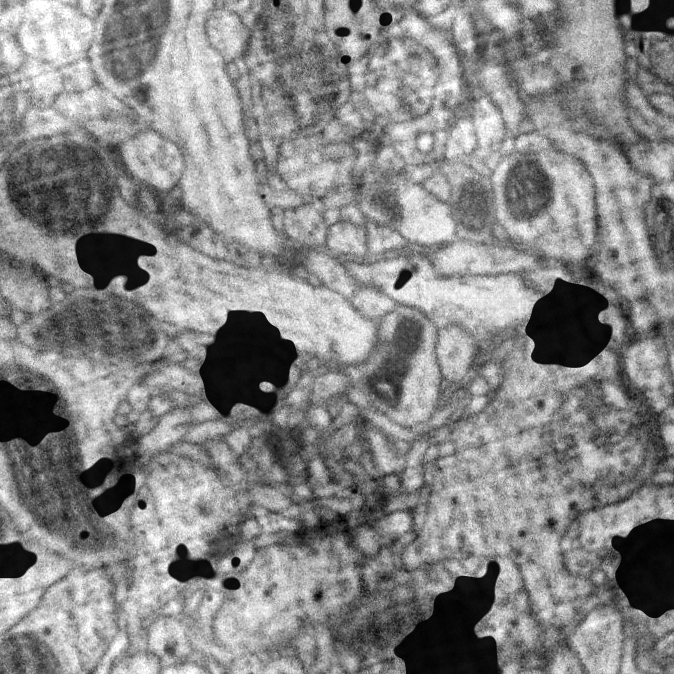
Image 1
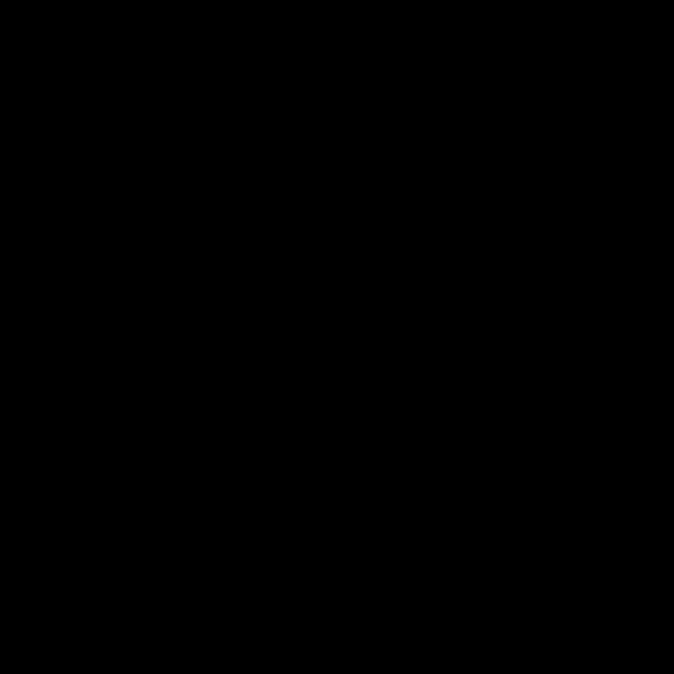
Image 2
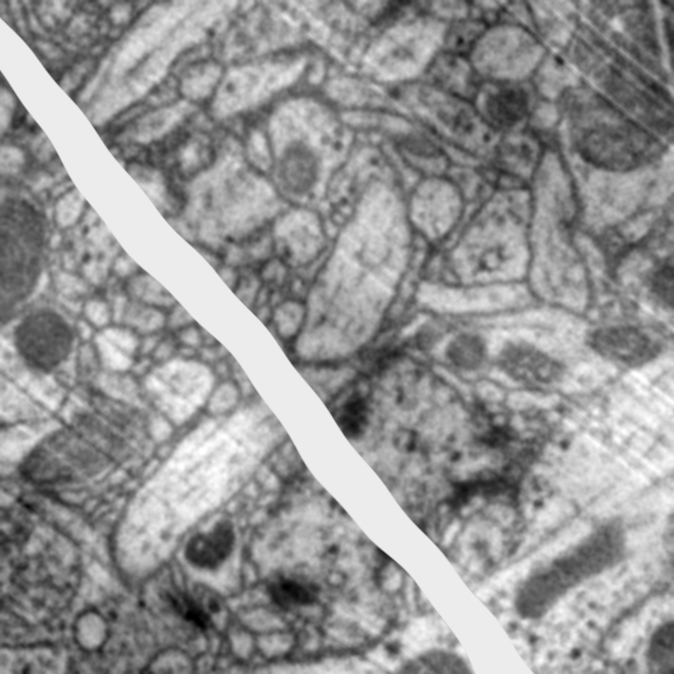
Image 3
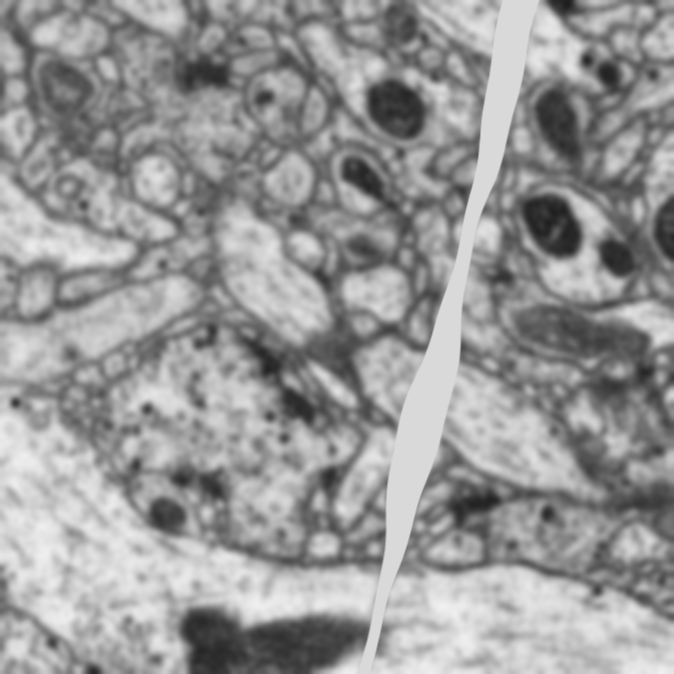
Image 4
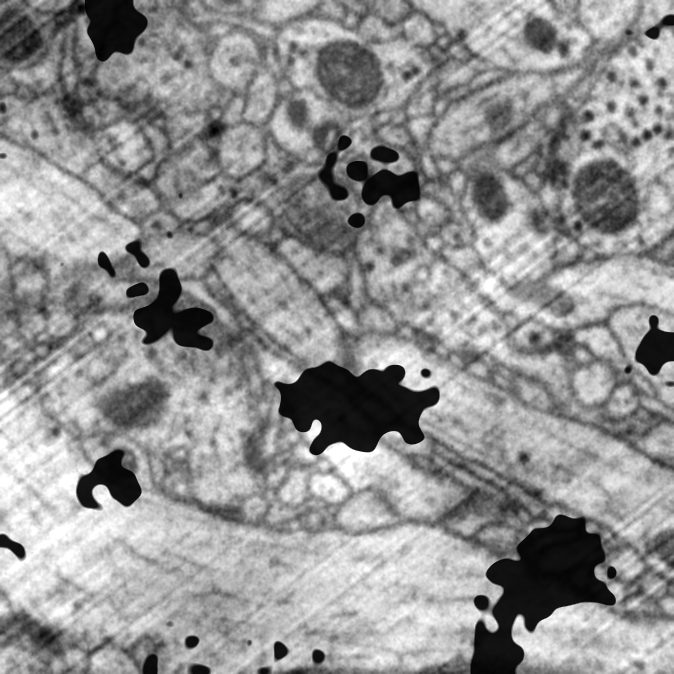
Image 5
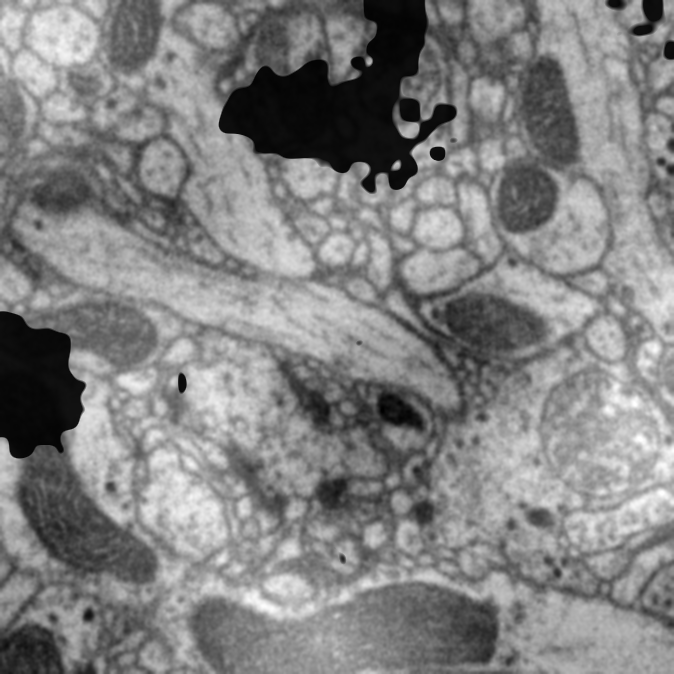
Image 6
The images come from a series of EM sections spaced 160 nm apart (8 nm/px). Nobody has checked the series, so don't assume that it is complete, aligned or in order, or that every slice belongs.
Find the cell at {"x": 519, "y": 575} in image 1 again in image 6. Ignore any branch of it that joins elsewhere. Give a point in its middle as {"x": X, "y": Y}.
{"x": 477, "y": 561}

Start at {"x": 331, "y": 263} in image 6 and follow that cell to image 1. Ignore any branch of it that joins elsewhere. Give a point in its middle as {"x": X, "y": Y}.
{"x": 345, "y": 239}

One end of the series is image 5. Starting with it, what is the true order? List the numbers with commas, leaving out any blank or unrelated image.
5, 4, 3, 6, 1

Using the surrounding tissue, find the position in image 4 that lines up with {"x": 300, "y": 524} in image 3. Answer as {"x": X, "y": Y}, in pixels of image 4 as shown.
{"x": 291, "y": 432}

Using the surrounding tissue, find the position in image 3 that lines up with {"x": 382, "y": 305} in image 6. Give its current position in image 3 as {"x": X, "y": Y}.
{"x": 213, "y": 404}

